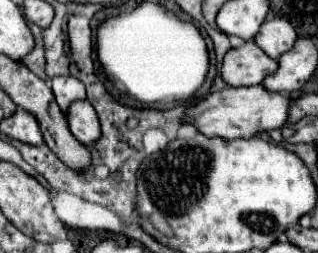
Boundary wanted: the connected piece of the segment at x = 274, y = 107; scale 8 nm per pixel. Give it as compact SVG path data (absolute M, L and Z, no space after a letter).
M262 85L256 87L224 87L222 91L210 93L206 99L186 109L184 123L194 125L202 135L220 139L248 139L260 131L280 129L288 119L290 99L282 93L268 93Z

